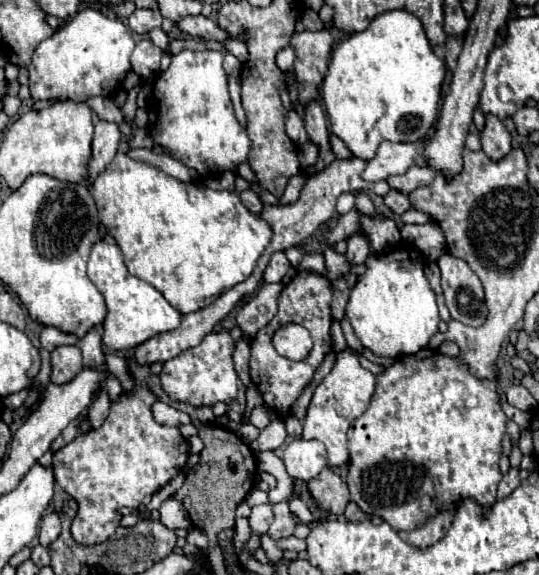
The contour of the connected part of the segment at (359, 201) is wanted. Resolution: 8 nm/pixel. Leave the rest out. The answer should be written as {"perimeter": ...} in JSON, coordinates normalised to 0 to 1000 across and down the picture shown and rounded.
{"perimeter":[[[666,334],[662,341],[659,341],[659,365],[662,369],[670,369],[670,372],[696,372],[696,358],[692,358],[692,351],[688,351],[688,344],[685,344],[685,337],[677,337],[677,334]]]}

